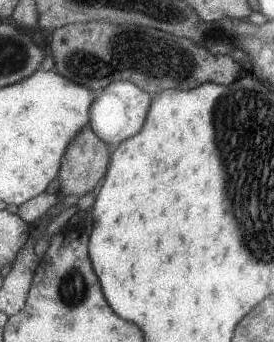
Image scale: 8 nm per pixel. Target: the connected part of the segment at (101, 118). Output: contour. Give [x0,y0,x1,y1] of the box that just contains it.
[91,80,151,145]

